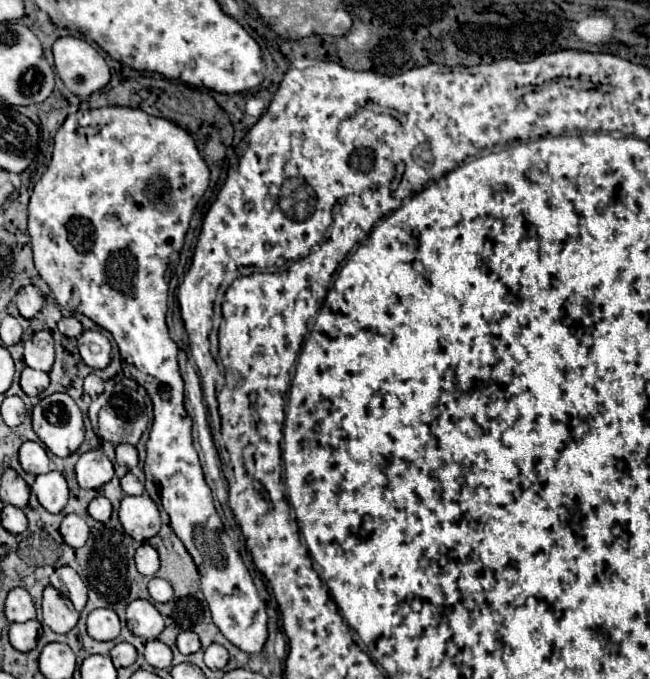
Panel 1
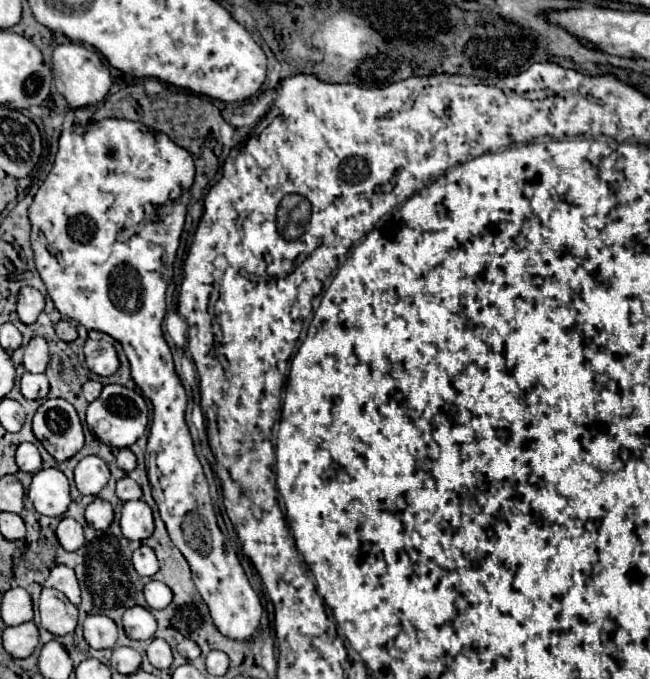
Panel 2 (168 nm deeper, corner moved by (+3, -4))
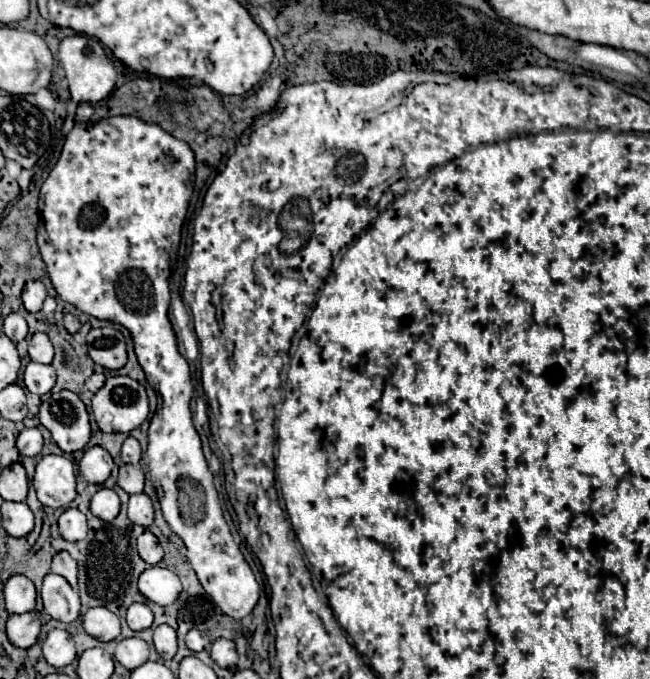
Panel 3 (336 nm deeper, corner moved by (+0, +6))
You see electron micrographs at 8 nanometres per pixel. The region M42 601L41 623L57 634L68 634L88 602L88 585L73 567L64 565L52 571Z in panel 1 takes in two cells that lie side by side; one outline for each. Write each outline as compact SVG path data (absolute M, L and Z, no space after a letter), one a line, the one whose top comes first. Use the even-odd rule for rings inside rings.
M62 566L52 571L50 586L56 588L73 604L75 610L80 613L88 602L88 585L73 567Z
M47 585L42 601L42 624L57 634L68 634L72 628L75 628L80 614L75 610L72 602L56 588Z

